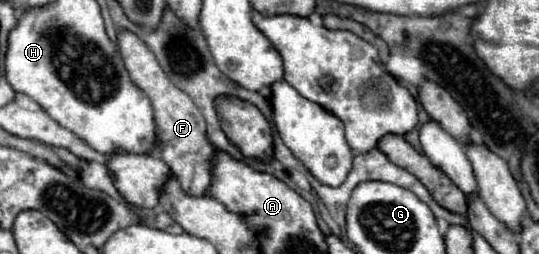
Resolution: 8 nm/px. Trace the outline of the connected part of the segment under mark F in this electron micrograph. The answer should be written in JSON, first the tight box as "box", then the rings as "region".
{"box":[118,28,216,196],"region":[[[120,28],[118,50],[122,54],[122,60],[126,64],[130,78],[152,102],[154,120],[156,120],[156,134],[164,142],[164,148],[160,150],[158,156],[180,178],[182,188],[188,194],[204,196],[210,186],[210,168],[212,168],[212,156],[214,156],[216,148],[206,138],[206,122],[202,118],[202,112],[194,106],[192,98],[186,92],[178,90],[170,82],[170,78],[166,78],[166,72],[158,66],[154,52],[134,32]]]}

